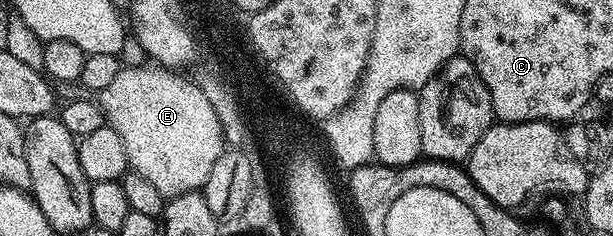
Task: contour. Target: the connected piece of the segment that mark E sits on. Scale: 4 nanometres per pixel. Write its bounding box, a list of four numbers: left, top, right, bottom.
[99,64,227,200]

